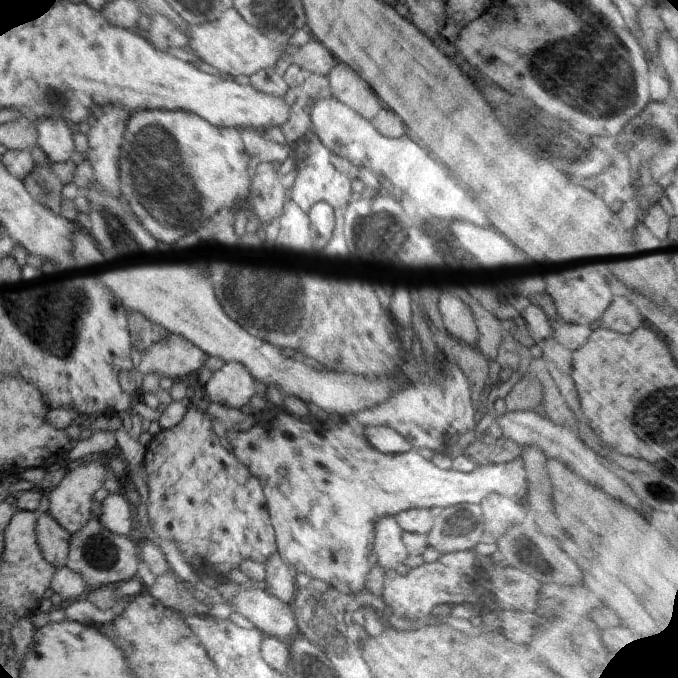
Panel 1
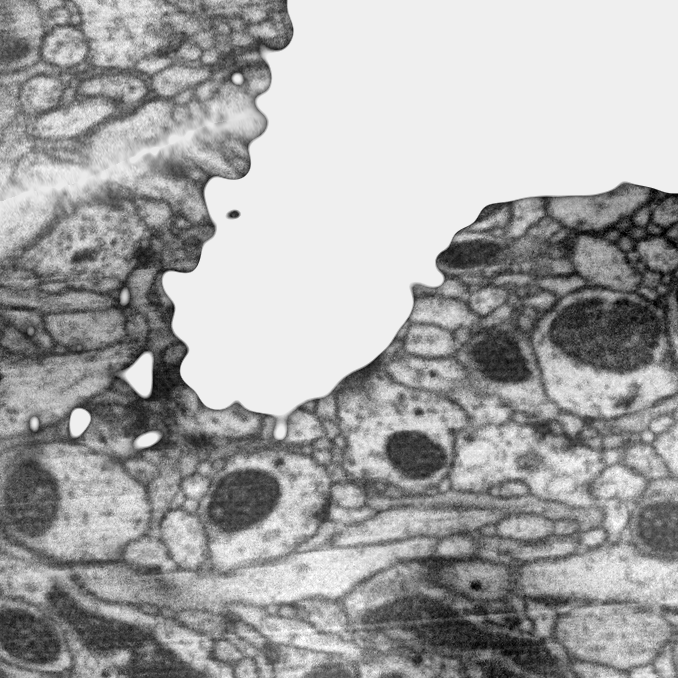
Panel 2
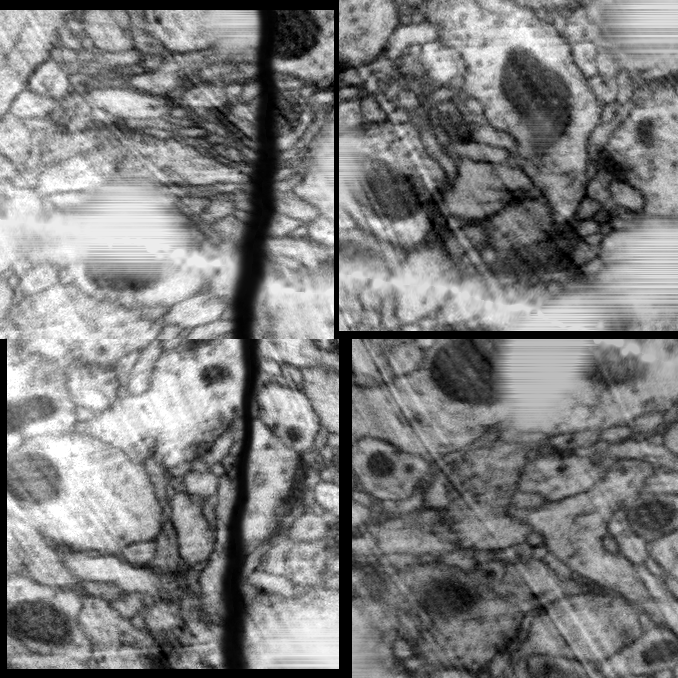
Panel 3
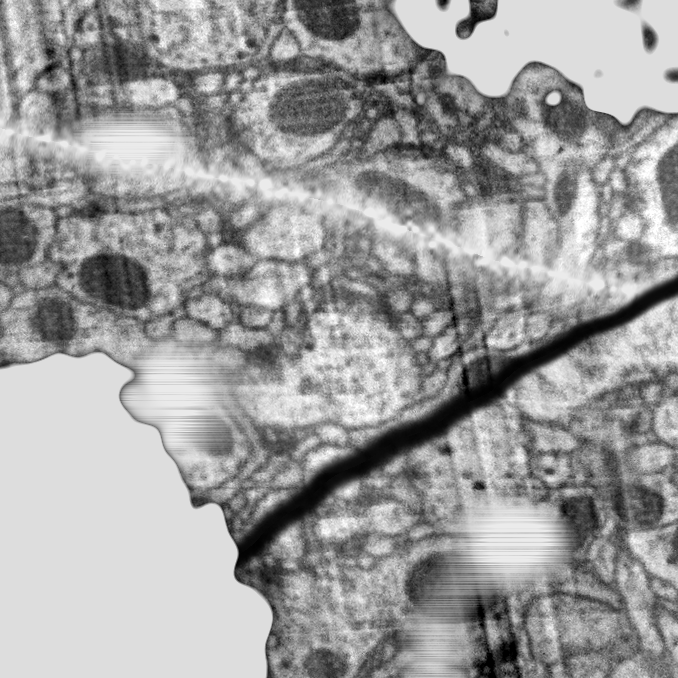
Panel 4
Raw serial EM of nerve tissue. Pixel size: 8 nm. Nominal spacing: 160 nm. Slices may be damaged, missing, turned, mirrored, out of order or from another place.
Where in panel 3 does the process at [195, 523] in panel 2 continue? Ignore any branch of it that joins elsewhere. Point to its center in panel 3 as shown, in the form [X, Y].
[195, 536]

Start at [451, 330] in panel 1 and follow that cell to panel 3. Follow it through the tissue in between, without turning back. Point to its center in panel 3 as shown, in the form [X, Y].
[290, 413]

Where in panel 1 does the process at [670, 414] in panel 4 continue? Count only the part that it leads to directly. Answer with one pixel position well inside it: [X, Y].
[234, 46]

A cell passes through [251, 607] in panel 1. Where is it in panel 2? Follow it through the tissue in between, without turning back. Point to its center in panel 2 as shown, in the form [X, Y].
[119, 139]

